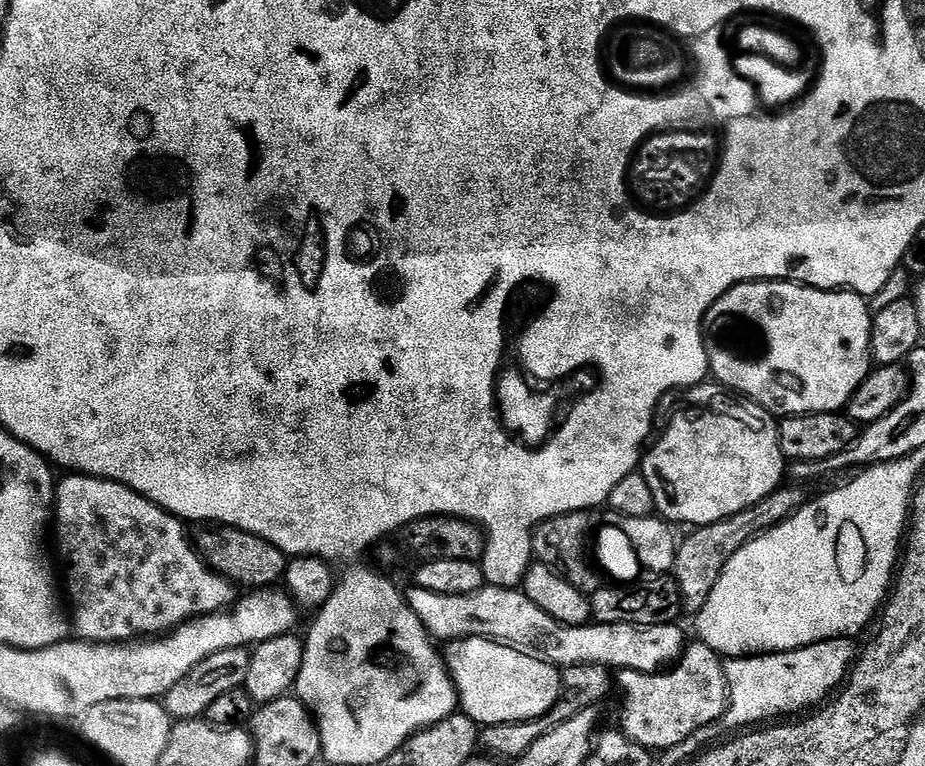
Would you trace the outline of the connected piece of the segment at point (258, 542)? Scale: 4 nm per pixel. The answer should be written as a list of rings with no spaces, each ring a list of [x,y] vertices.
[[[200,526],[195,533],[191,533],[190,539],[192,547],[196,549],[197,555],[204,560],[211,571],[217,575],[229,580],[234,586],[239,586],[244,590],[259,590],[261,588],[271,588],[279,585],[284,579],[284,571],[288,569],[290,557],[282,550],[278,550],[278,546],[274,546],[274,542],[266,542],[266,538],[258,538],[258,534],[250,534],[241,528],[229,528],[227,526]]]

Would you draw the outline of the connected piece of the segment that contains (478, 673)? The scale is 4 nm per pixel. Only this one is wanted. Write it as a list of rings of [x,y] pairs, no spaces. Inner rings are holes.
[[[486,638],[453,640],[447,645],[447,648],[446,663],[456,682],[459,707],[462,709],[463,715],[470,717],[476,724],[487,726],[522,722],[523,720],[539,720],[541,716],[547,716],[560,701],[562,672],[547,660],[540,660],[537,656],[519,652],[508,644],[500,644],[497,640],[487,640]]]

